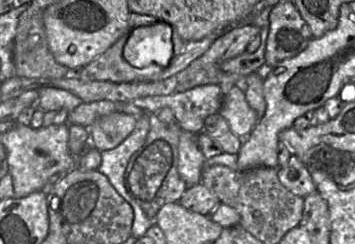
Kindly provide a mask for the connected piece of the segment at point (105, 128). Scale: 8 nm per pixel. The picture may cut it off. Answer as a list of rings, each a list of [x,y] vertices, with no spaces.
[[[116,111],[100,117],[89,128],[90,145],[99,151],[116,148],[134,130],[138,118]]]

